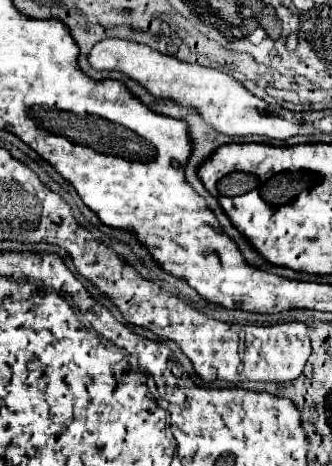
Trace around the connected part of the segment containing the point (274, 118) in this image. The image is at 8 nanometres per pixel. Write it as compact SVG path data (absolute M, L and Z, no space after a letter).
M104 39L90 51L90 65L94 69L116 69L142 83L154 97L174 99L180 105L196 107L204 121L224 135L264 135L270 139L288 139L296 135L298 113L280 105L268 105L252 95L240 81L220 69L208 69L200 65L182 63L176 57L164 55L148 45L140 45L126 39Z

